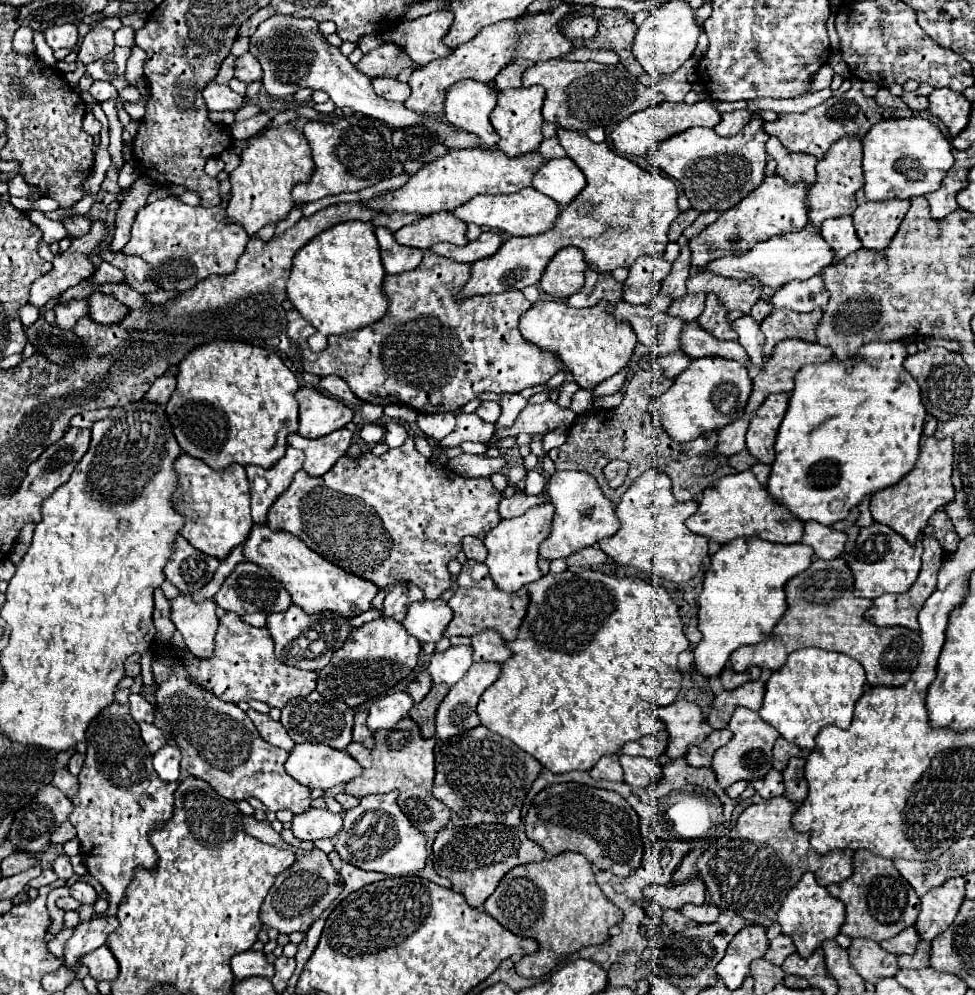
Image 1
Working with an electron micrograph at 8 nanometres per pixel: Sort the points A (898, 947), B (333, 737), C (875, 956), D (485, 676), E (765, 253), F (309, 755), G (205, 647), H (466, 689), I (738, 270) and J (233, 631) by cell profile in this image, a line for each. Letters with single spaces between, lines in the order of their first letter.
A
B
C
D H
E I
F
G
J

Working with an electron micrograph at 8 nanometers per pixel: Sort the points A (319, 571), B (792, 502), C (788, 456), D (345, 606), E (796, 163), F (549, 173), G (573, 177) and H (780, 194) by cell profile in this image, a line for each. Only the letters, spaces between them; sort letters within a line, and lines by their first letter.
A D
B C
E
F G
H

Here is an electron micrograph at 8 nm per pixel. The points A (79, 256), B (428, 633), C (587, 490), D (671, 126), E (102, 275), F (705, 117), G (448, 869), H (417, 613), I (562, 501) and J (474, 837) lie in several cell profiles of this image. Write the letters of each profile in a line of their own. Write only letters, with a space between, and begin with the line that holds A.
A
B H
C I
D F
E
G J

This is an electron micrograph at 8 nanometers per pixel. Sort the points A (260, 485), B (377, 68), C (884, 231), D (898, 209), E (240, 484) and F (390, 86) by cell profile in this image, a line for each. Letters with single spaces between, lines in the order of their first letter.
A
B
C D
E
F

